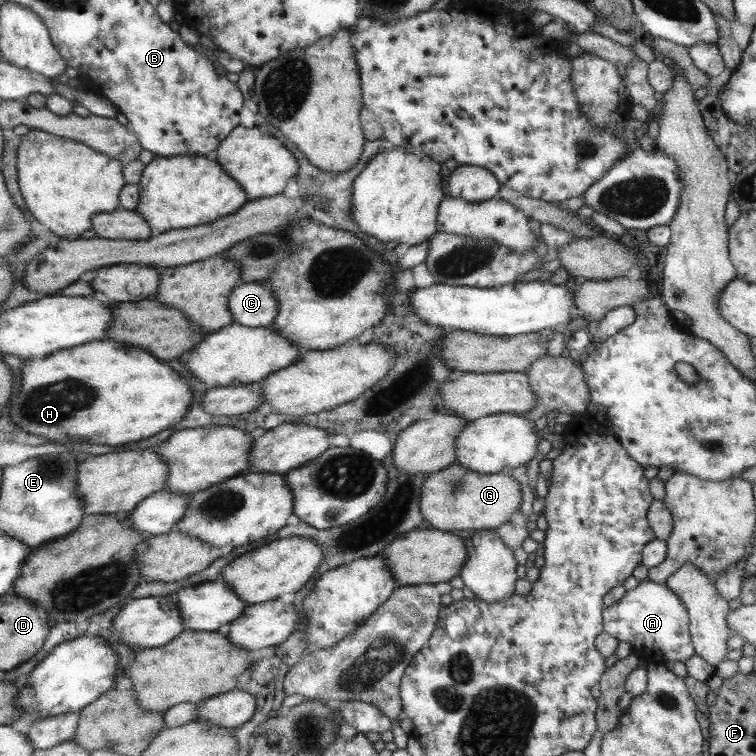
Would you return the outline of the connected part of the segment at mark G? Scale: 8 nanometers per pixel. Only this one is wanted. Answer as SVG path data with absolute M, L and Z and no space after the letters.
M454 463L436 473L428 473L421 486L419 505L423 520L441 531L494 530L509 521L520 508L521 493L509 473L479 474Z

